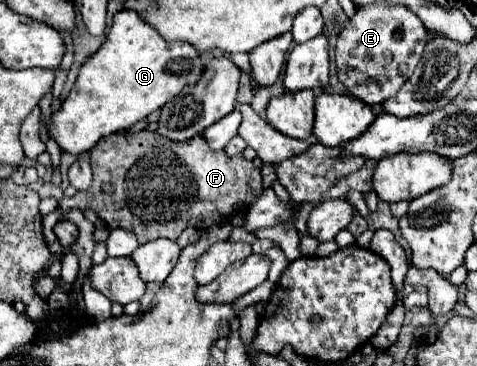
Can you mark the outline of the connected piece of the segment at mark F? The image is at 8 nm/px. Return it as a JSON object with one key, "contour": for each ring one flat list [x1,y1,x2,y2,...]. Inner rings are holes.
{"contour":[[139,131,139,133,115,133,109,137,103,137,95,149,91,151,91,167,93,167,93,181,89,189,77,191,73,197,63,197,59,203,61,207,77,207,85,209,91,207,109,229,121,227,131,233,135,233,139,243,149,243,153,239,165,237,165,239,177,239,181,231,187,227,197,229,209,229,213,225,221,225,231,219,235,209,249,207,257,201,257,197,263,193,261,187,261,175,259,167,245,159,241,153,235,157,227,157,225,151,213,151,209,149,207,141,197,137,191,137,185,143,169,141,167,137,161,137,153,131],[103,183,113,183,115,191,111,195,101,191]]}

